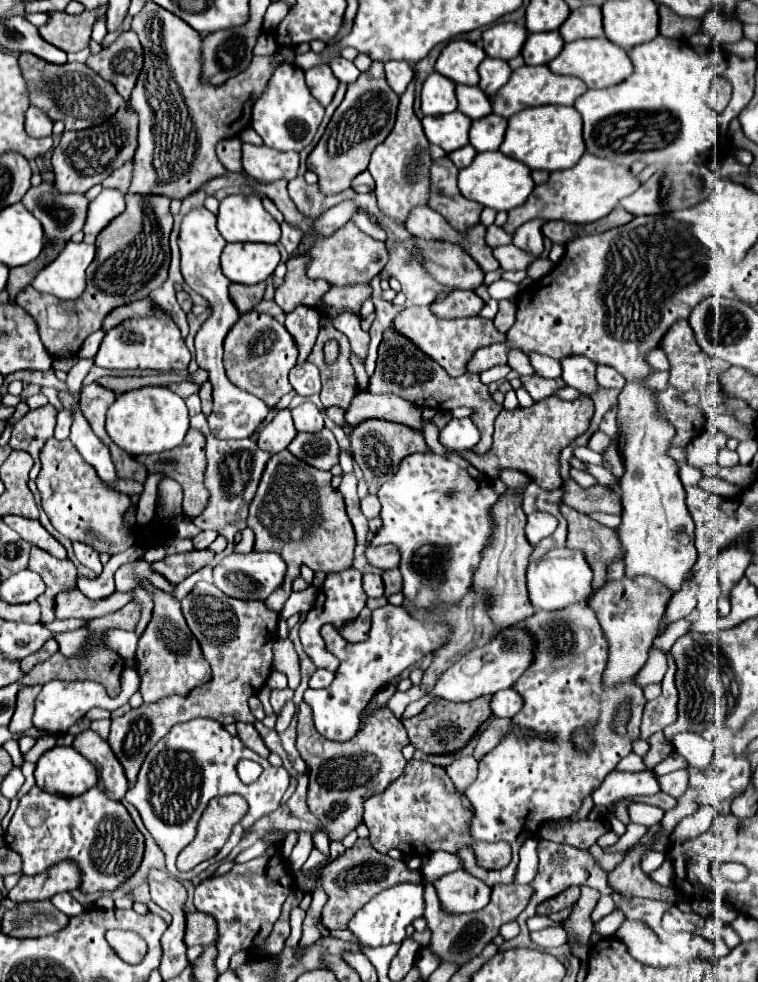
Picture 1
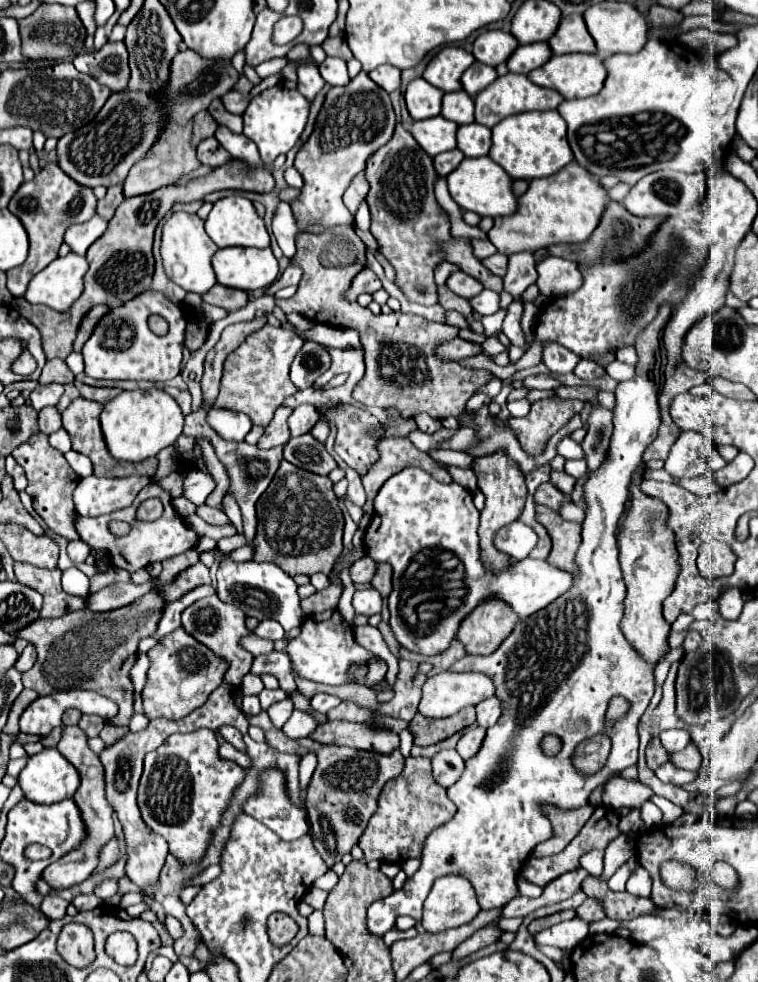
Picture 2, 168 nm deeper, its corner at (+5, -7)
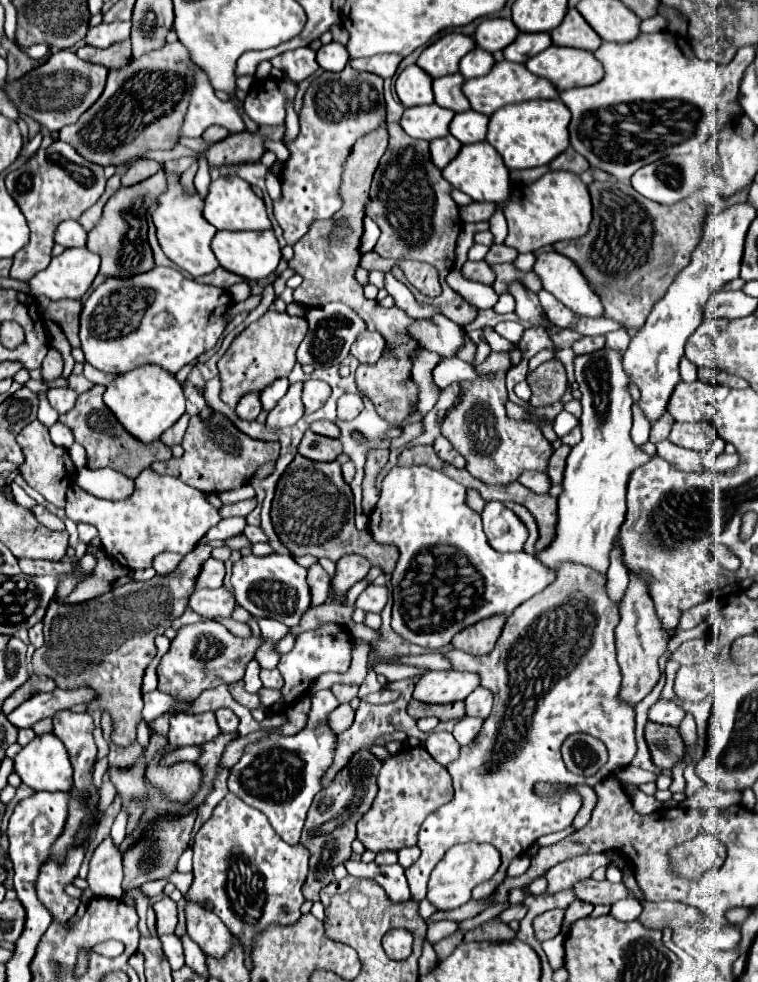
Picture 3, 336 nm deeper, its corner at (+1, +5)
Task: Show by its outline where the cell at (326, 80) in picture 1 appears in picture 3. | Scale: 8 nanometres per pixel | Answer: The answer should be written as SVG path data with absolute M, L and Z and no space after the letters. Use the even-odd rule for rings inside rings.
M296 48L292 52L284 52L276 56L272 64L276 64L276 68L288 74L288 78L294 82L302 82L304 78L308 78L312 72L318 70L316 54L310 48Z

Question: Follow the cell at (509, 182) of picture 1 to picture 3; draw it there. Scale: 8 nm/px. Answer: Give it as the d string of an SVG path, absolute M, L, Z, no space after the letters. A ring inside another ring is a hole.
M488 142L462 146L458 156L442 170L442 176L458 190L468 194L476 202L504 202L510 194L510 178L508 168L504 166L498 152Z

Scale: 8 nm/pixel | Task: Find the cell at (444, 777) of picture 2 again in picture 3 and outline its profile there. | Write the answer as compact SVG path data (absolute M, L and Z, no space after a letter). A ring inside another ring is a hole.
M432 732L426 742L424 748L428 750L428 754L440 762L440 764L448 764L452 760L458 758L460 754L460 744L454 740L454 736L450 732Z

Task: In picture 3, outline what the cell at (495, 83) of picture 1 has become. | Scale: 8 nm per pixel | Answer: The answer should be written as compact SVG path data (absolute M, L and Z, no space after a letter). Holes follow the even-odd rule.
M474 48L470 50L470 54L466 54L460 60L460 72L462 76L468 78L478 78L490 72L490 68L494 66L494 56L482 48Z

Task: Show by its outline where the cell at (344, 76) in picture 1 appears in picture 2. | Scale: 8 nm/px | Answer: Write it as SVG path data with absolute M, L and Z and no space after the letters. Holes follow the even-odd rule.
M326 58L318 68L320 68L322 78L330 86L346 86L350 82L350 76L348 76L348 70L346 70L346 62L340 60L340 58Z

